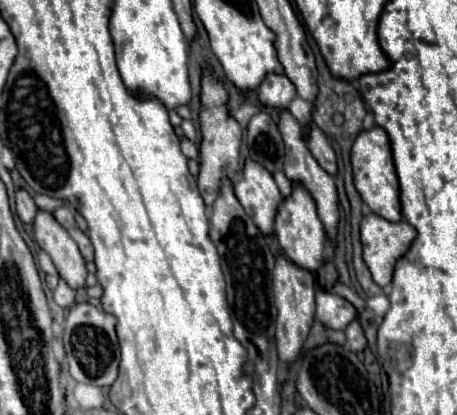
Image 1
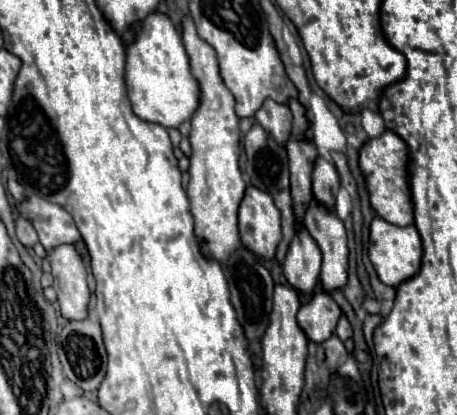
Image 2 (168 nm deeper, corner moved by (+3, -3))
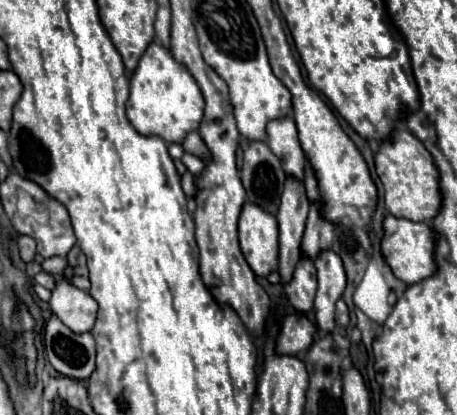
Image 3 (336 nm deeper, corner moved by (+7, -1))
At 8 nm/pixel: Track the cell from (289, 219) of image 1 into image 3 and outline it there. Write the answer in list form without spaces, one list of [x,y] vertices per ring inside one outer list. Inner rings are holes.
[[[300,259],[290,283],[284,285],[290,305],[298,313],[310,313],[316,295],[316,269],[310,259]]]

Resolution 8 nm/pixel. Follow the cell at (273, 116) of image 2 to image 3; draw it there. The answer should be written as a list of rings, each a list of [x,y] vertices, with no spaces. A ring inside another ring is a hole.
[[[276,119],[268,123],[268,147],[280,157],[284,165],[284,173],[288,177],[296,177],[304,181],[304,151],[298,143],[298,131],[292,119]]]

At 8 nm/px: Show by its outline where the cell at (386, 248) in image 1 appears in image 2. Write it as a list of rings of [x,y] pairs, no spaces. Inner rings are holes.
[[[374,217],[370,223],[370,247],[368,247],[368,257],[384,285],[398,287],[402,281],[410,279],[412,275],[418,273],[420,269],[420,257],[422,257],[422,241],[420,233],[416,231],[414,225],[398,227],[392,225],[380,217]]]

